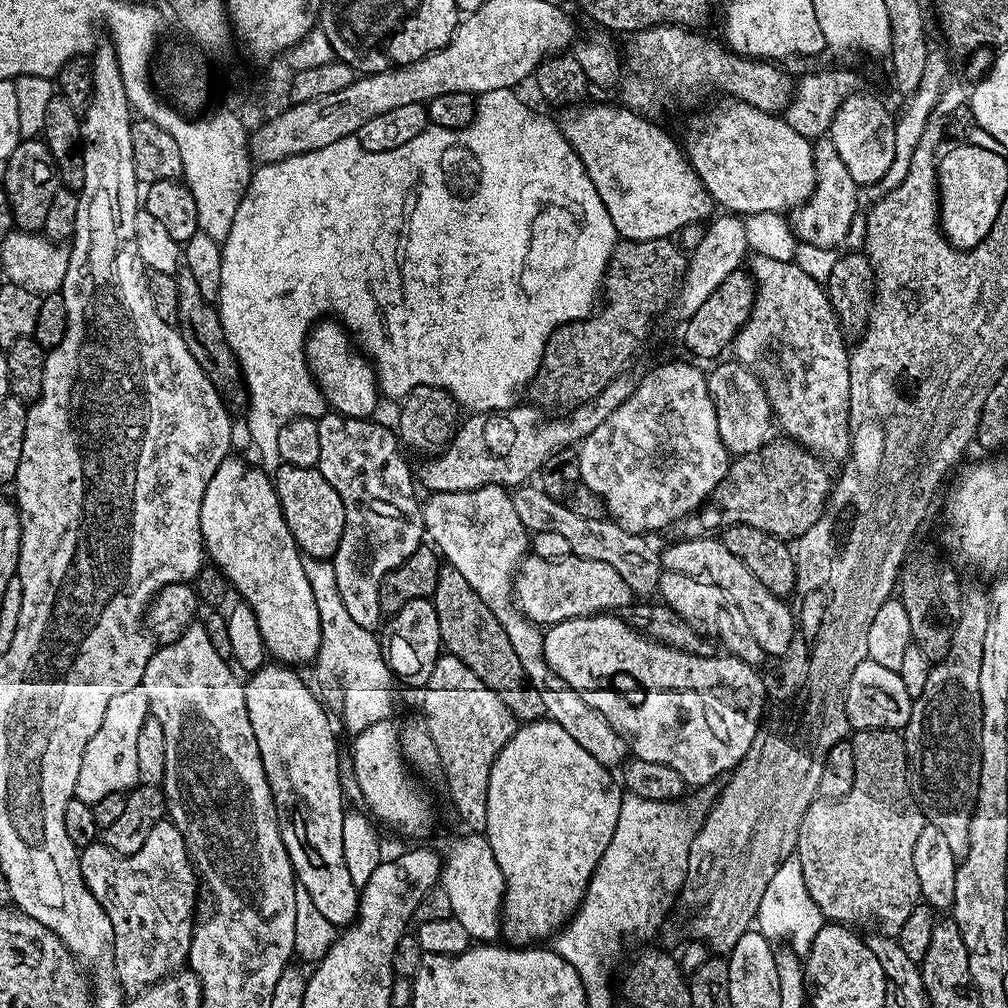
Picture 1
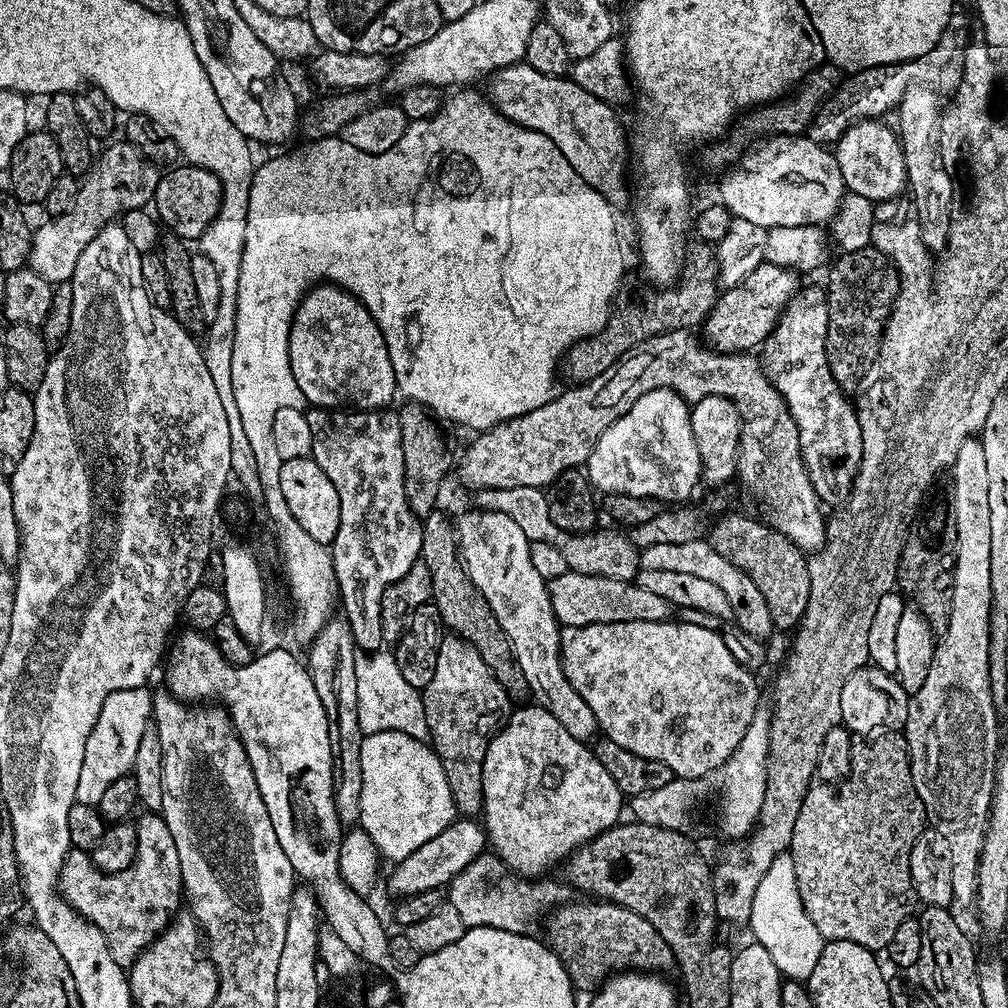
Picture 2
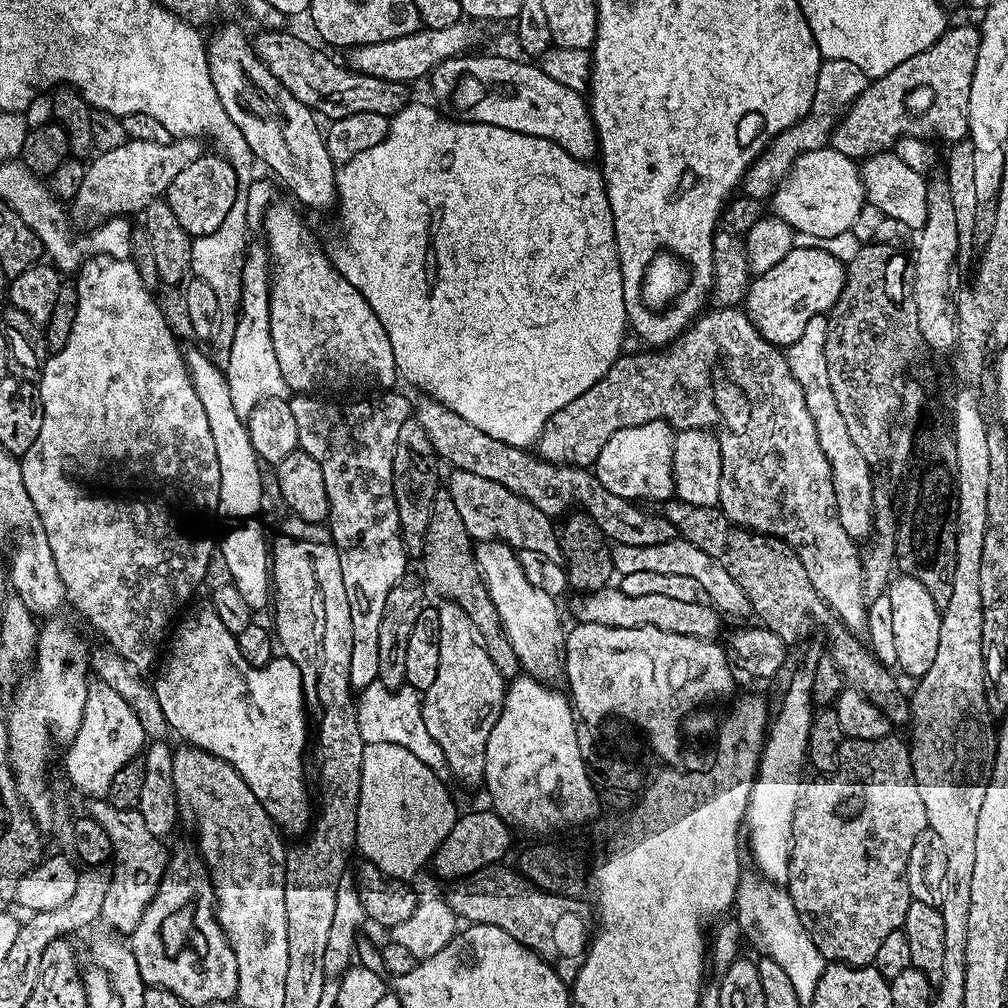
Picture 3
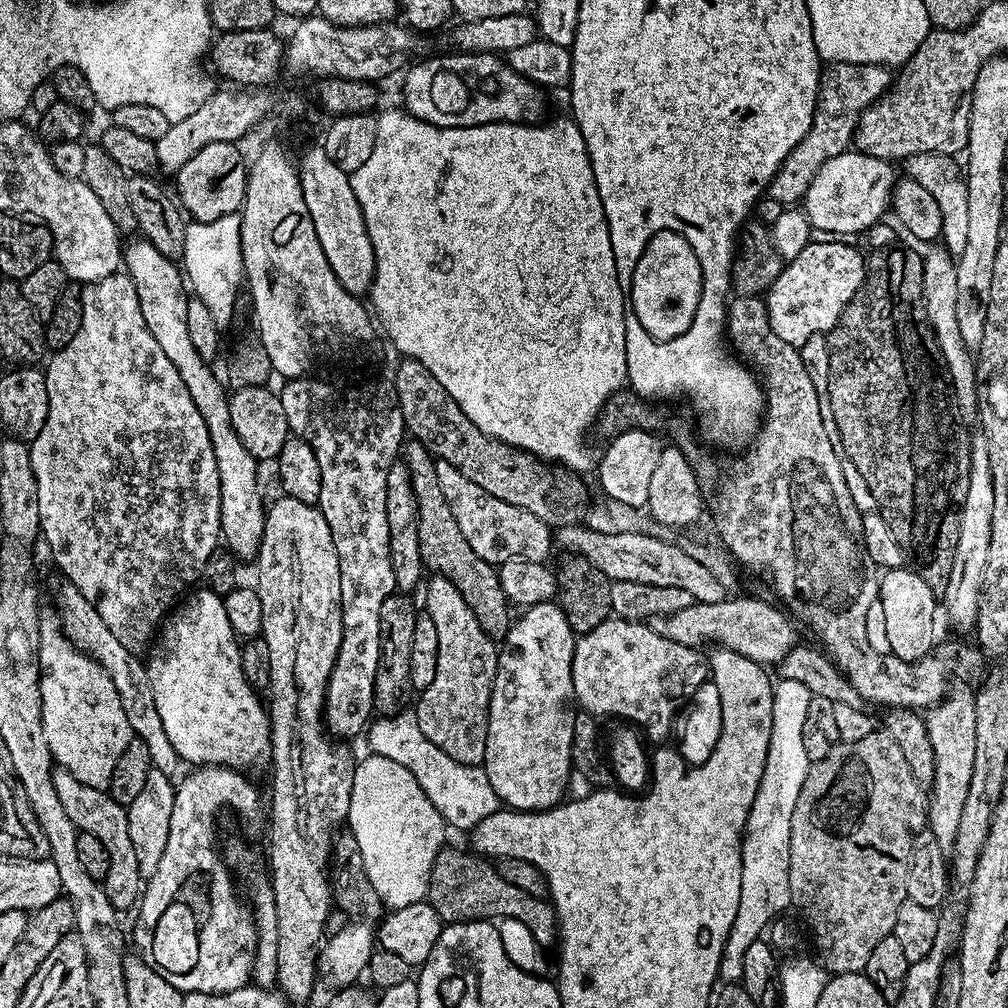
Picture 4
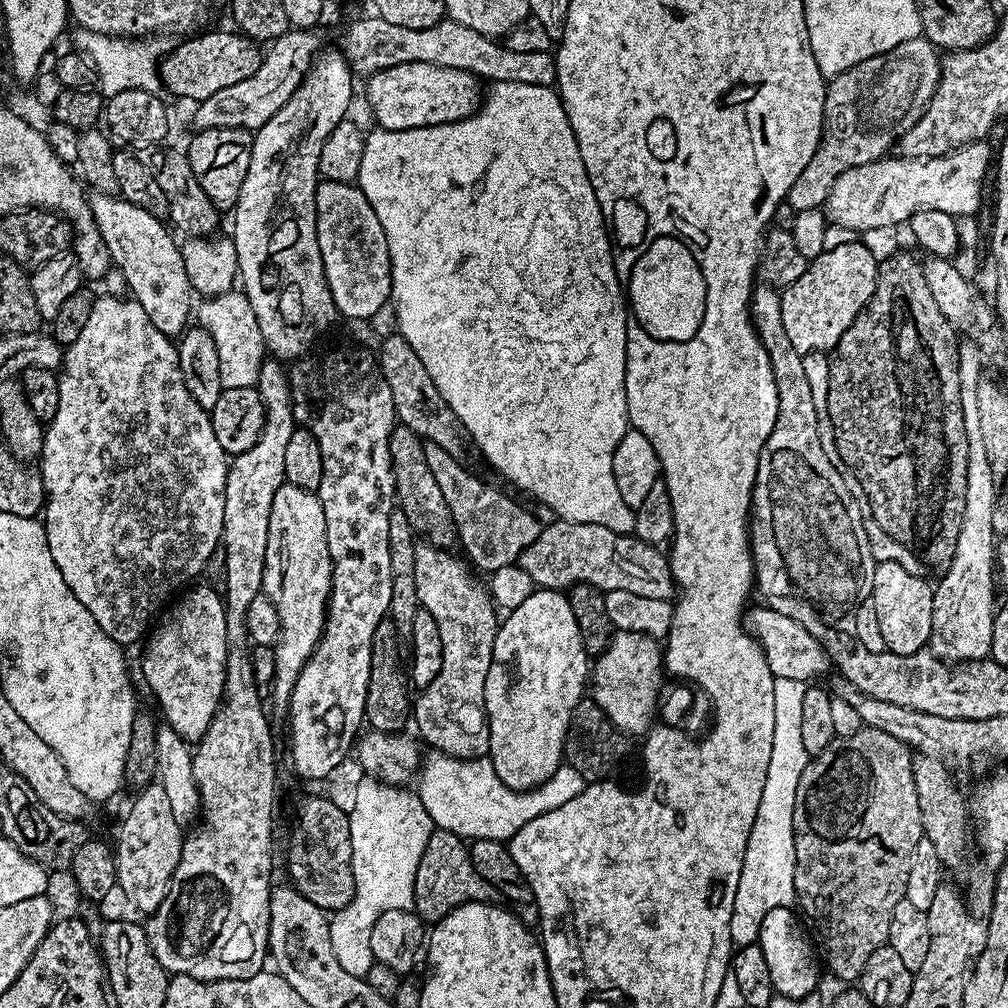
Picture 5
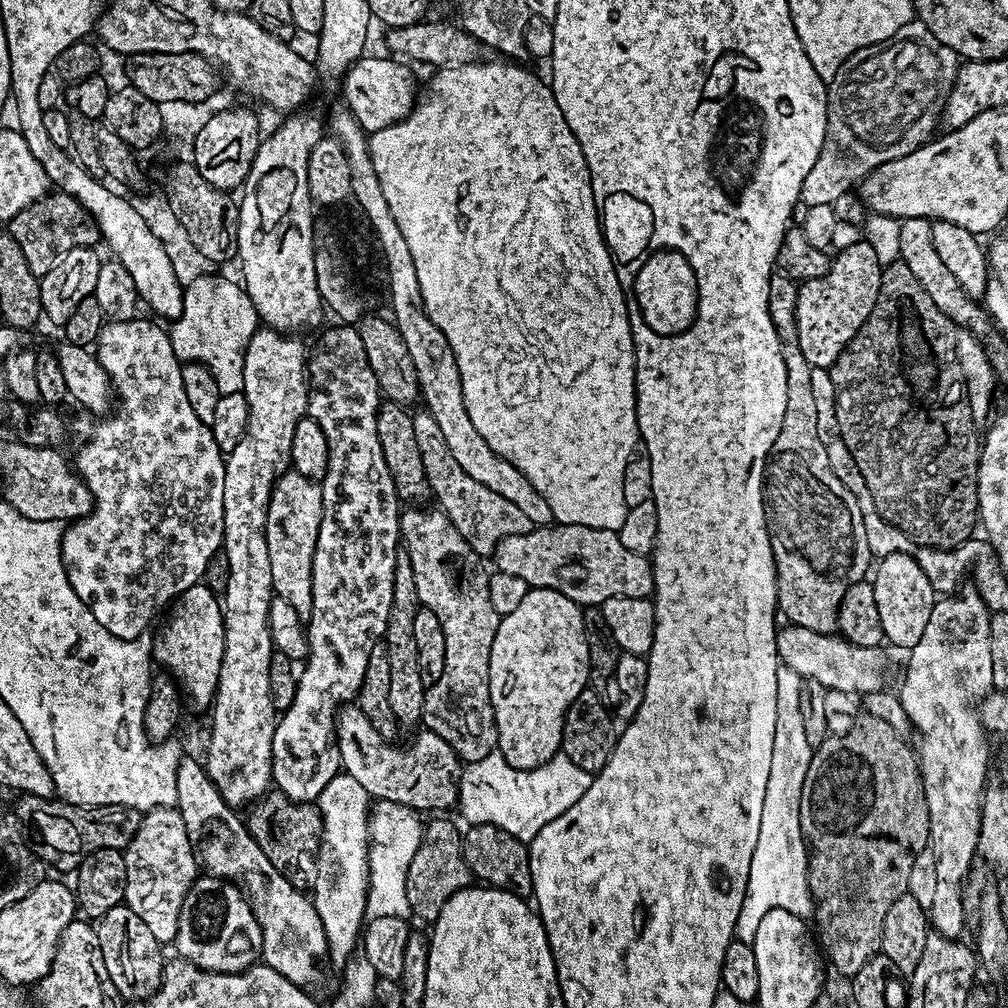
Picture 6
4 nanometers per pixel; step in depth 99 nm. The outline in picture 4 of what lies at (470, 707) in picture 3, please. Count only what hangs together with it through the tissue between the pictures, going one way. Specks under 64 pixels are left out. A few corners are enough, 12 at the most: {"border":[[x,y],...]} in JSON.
{"border":[[454,582],[423,589],[438,670],[414,711],[458,763],[483,765],[498,644]]}

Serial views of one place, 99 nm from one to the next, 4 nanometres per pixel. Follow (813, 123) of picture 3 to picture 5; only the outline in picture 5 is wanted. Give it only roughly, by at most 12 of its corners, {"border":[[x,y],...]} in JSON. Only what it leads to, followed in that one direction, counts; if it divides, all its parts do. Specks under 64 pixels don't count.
{"border":[[918,35],[827,81],[820,144],[786,202],[820,208],[932,100]]}

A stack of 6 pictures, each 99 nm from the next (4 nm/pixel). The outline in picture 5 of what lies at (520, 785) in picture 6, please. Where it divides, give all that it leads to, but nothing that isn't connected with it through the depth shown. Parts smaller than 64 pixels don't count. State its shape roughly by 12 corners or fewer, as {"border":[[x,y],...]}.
{"border":[[436,752],[416,793],[436,828],[507,842],[586,781],[562,764],[529,791],[488,757]]}

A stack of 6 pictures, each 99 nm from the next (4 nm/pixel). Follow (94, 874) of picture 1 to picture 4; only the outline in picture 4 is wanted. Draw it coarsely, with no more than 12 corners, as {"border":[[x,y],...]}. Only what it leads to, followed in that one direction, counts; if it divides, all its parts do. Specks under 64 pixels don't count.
{"border":[[65,768],[52,781],[70,822],[110,854],[105,892],[117,911],[144,877],[127,807]]}

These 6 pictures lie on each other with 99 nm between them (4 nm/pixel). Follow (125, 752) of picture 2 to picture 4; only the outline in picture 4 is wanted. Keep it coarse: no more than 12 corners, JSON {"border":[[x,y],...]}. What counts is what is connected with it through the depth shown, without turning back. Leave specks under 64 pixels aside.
{"border":[[41,619],[53,761],[107,789],[133,738],[110,674]]}

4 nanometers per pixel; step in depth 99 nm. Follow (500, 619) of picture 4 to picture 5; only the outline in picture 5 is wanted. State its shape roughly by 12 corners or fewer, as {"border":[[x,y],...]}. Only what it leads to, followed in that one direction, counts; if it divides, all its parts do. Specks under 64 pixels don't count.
{"border":[[404,424],[390,434],[395,499],[421,541],[452,550],[454,518]]}

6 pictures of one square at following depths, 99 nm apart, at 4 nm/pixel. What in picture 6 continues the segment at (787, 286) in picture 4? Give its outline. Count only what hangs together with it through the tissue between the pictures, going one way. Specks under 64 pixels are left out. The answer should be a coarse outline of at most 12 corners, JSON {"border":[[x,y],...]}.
{"border":[[848,244],[798,287],[798,346],[831,369],[878,302],[882,259]]}

